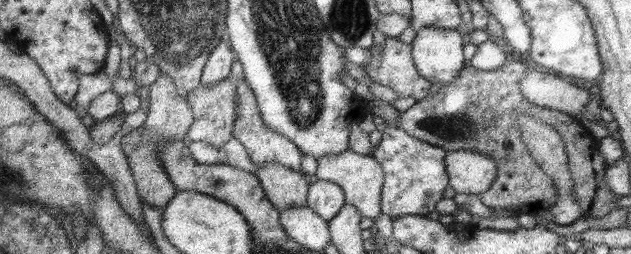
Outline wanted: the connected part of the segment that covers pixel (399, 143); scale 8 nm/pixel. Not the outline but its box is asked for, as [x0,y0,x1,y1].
[370,126,448,220]

